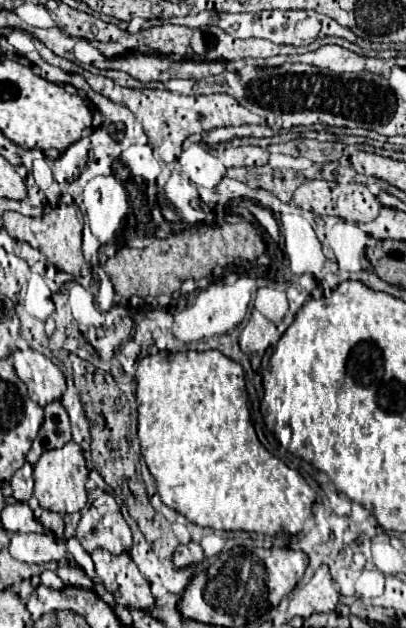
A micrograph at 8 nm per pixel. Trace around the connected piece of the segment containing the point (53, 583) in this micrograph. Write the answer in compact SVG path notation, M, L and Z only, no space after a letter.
M51 570L41 572L41 584L45 584L47 588L55 588L55 590L61 590L63 588L61 578L55 572L51 572Z

